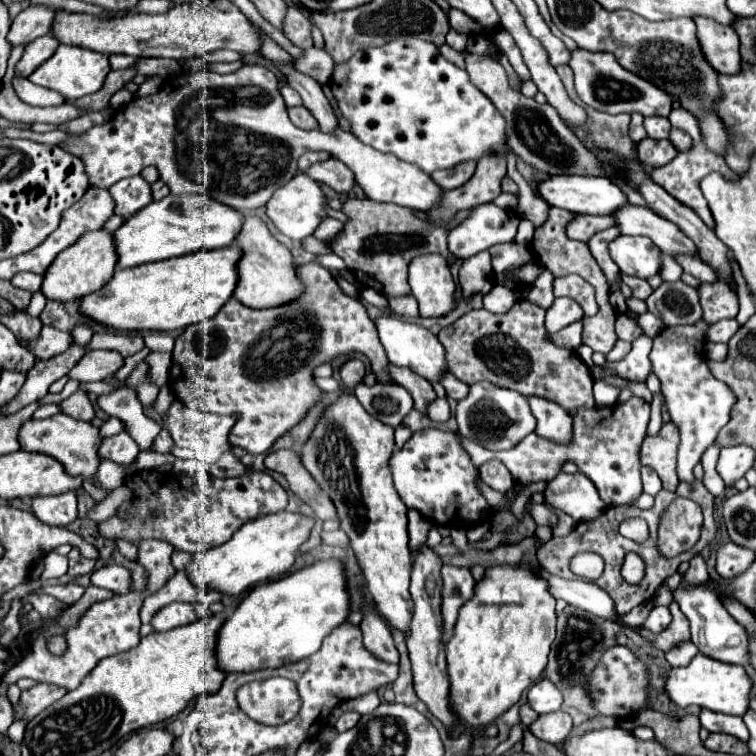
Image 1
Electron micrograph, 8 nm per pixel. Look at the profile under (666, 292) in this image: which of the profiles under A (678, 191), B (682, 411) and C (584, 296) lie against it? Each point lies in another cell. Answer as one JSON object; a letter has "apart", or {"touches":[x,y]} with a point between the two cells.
{"A":"apart","B":{"touches":[683,325]},"C":"apart"}

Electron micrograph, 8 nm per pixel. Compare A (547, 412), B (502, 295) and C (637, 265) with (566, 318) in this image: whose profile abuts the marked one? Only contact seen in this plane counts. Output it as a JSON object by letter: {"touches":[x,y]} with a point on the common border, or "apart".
{"A":"apart","B":"apart","C":"apart"}

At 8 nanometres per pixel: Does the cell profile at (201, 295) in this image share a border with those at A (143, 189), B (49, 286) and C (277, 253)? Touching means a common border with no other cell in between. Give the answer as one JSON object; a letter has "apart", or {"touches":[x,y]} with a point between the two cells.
{"A":"apart","B":{"touches":[102,285]},"C":{"touches":[237,267]}}

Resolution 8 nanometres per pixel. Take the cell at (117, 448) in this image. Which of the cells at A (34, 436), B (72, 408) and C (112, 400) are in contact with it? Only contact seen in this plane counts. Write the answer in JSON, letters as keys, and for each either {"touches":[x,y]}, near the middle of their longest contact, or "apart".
{"A":{"touches":[99,446]},"B":"apart","C":{"touches":[132,438]}}

